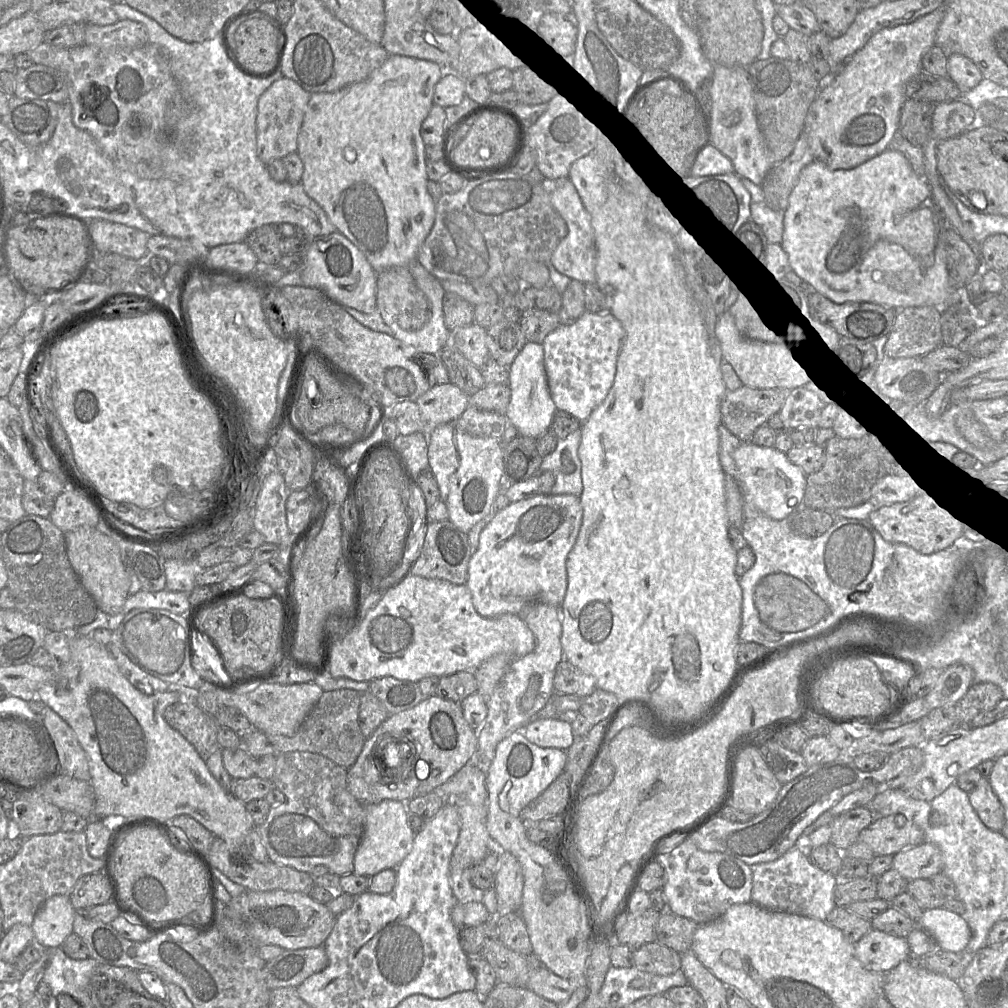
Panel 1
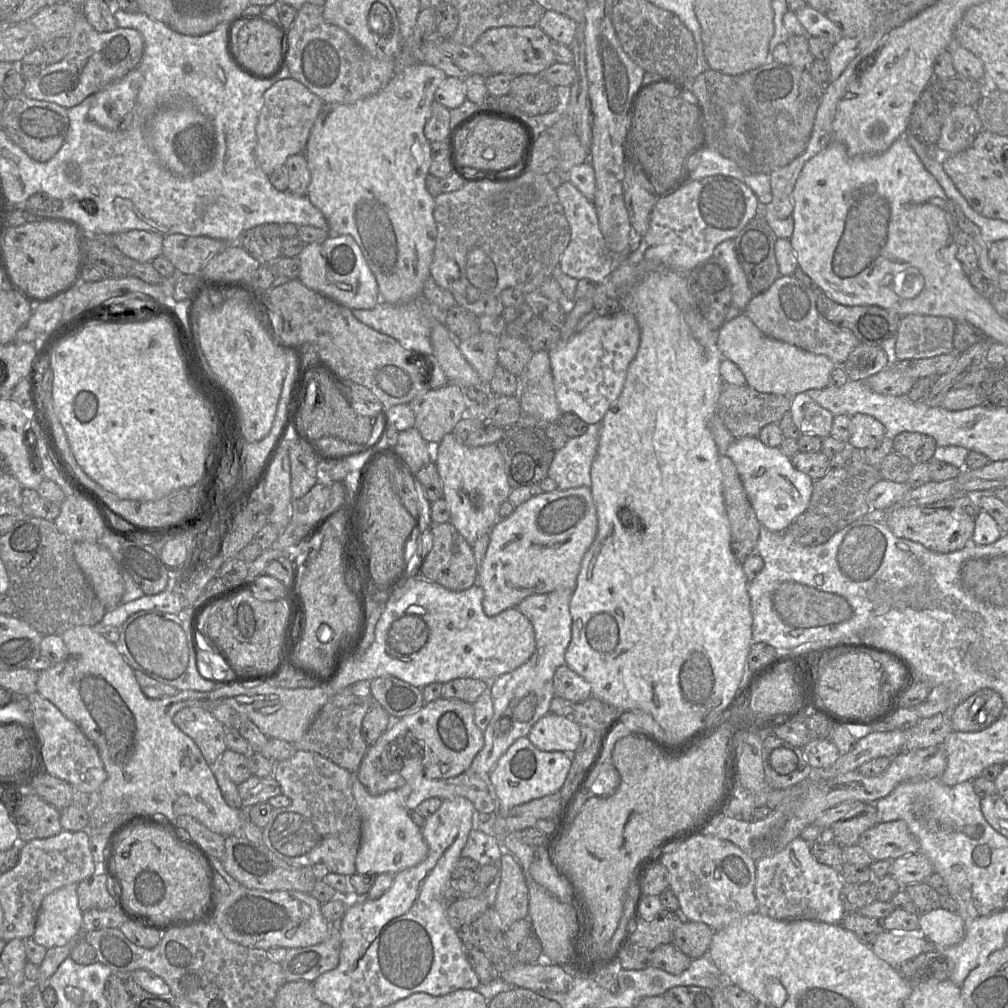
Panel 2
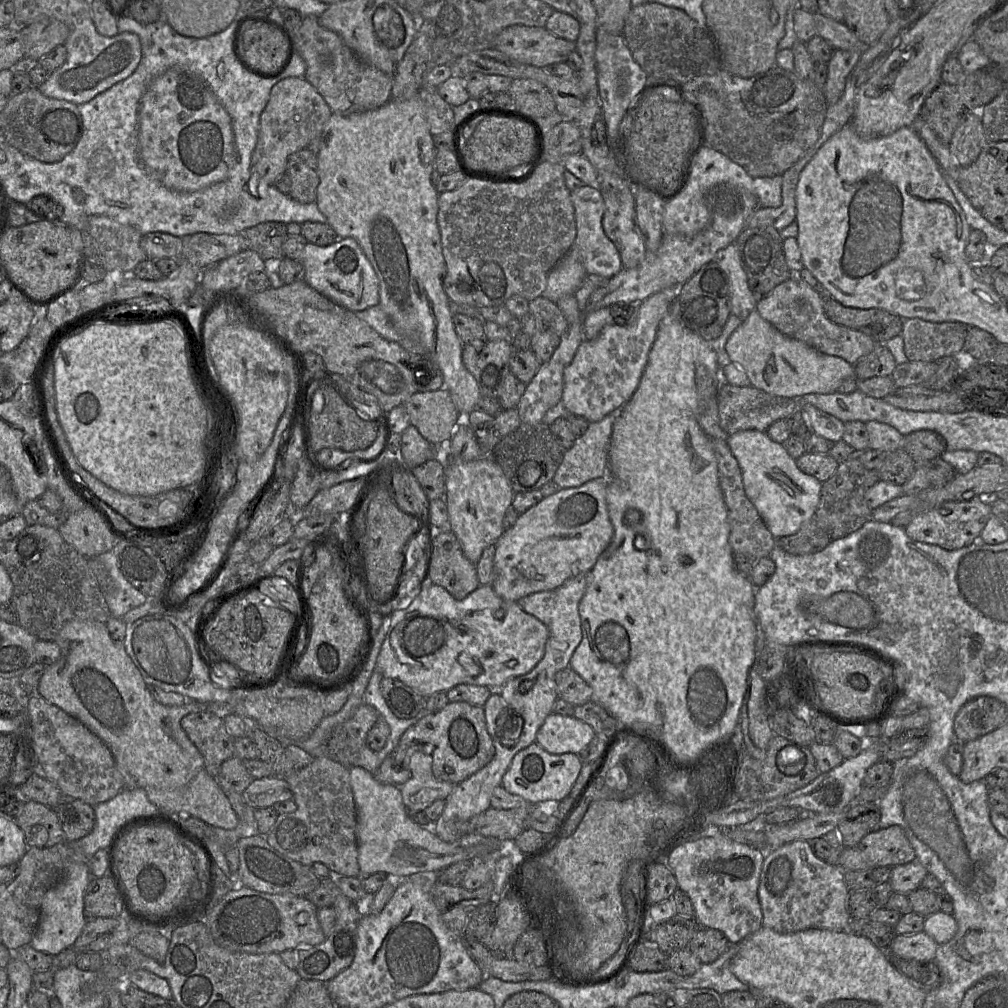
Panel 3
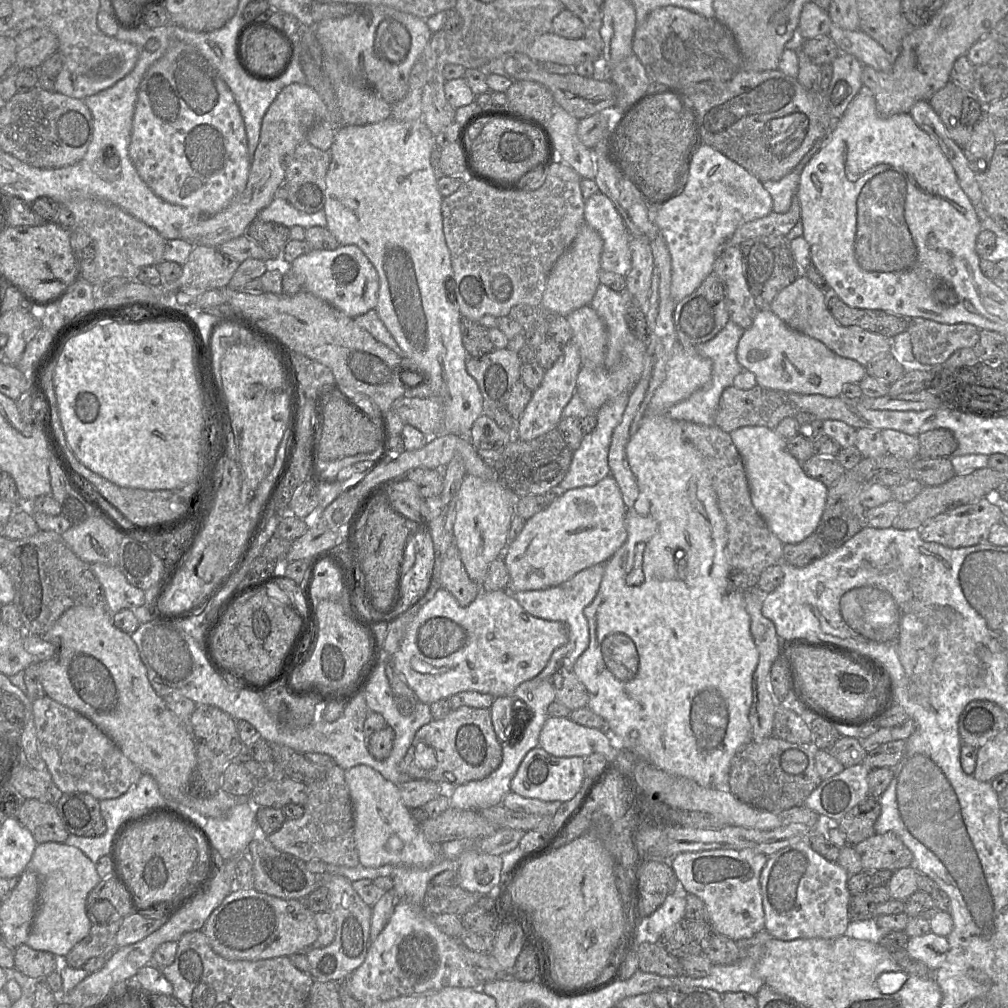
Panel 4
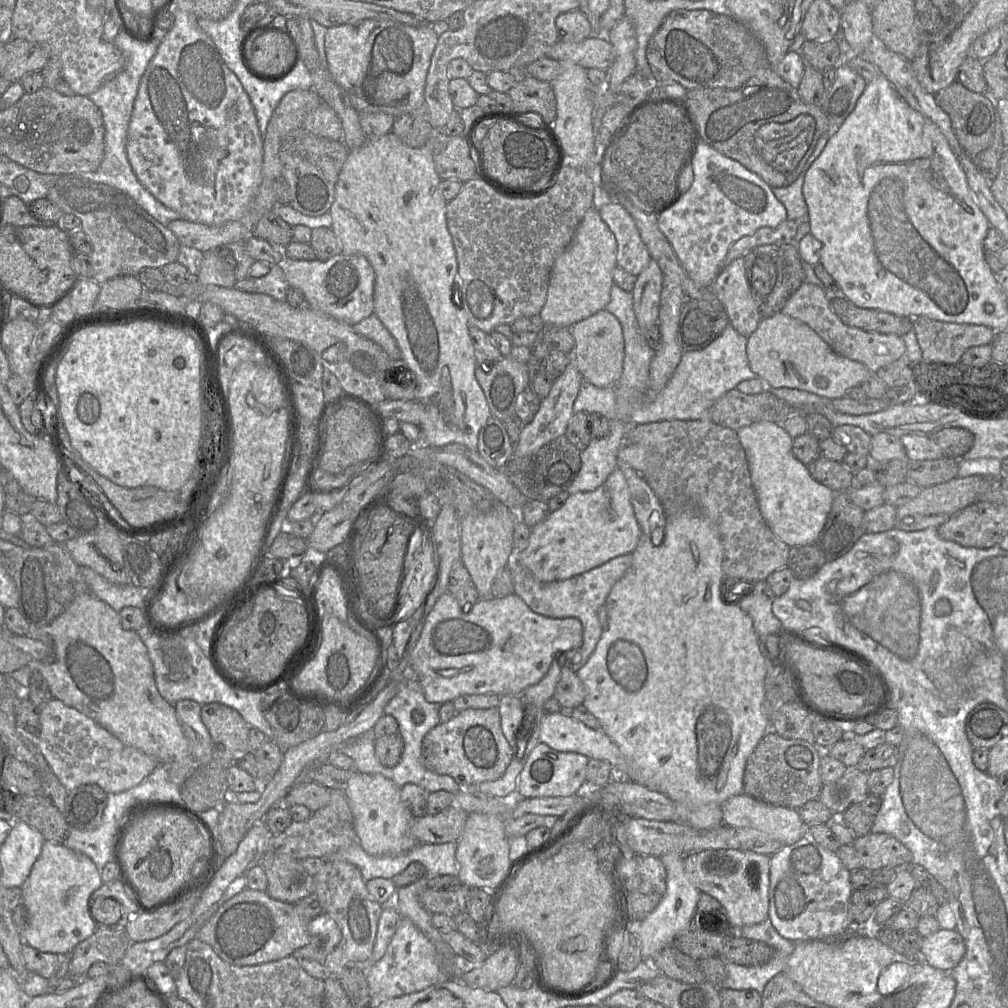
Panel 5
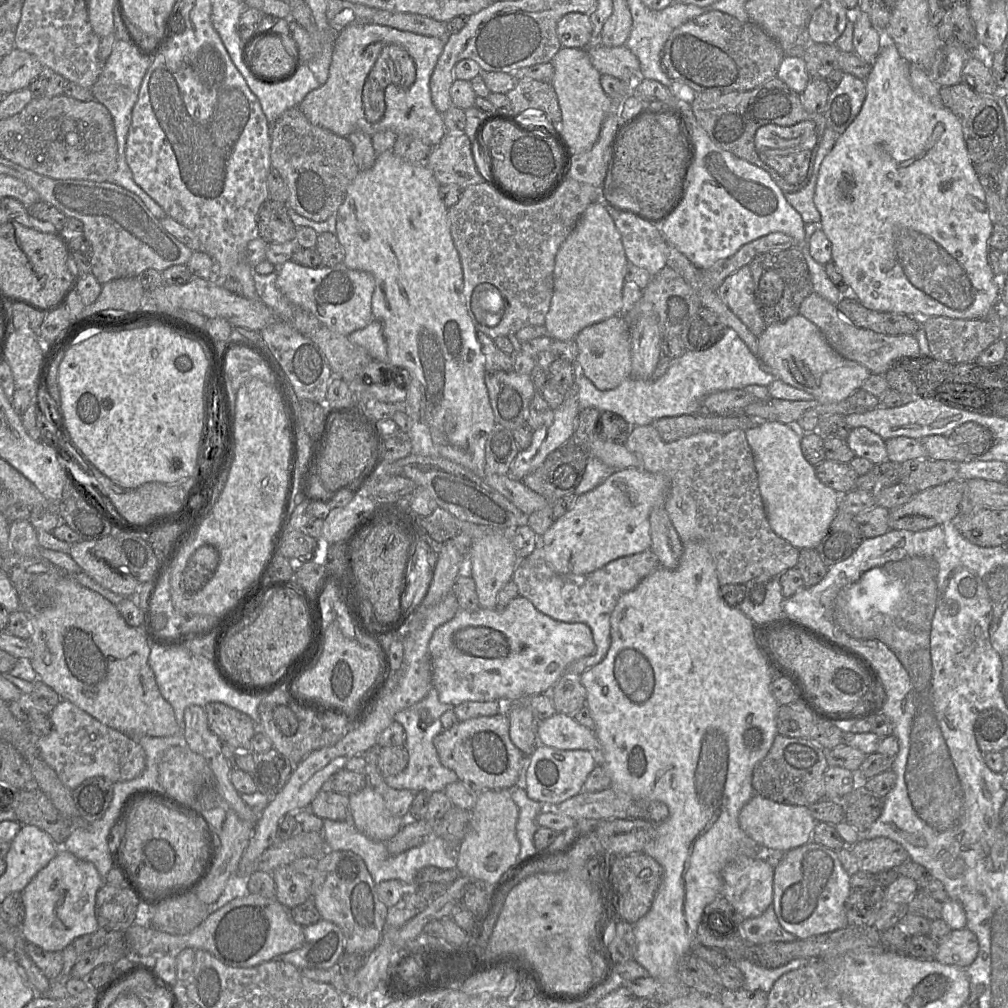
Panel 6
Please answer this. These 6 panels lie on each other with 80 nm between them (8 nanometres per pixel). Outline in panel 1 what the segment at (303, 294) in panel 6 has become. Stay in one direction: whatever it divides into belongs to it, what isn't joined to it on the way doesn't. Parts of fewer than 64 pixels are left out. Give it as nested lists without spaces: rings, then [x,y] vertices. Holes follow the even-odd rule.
[[[335,232],[319,236],[308,250],[300,255],[303,260],[303,286],[321,290],[341,306],[348,306],[363,313],[373,313],[377,310],[377,273],[365,255],[343,234]]]

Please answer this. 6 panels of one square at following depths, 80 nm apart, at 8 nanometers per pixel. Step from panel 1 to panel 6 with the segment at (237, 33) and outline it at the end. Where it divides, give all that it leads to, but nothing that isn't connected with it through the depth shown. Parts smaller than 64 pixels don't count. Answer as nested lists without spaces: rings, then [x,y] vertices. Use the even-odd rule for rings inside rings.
[[[285,35],[280,39],[278,37],[266,36],[255,40],[246,52],[246,57],[251,69],[258,75],[267,79],[279,79],[288,75],[293,66],[293,46],[289,38]]]

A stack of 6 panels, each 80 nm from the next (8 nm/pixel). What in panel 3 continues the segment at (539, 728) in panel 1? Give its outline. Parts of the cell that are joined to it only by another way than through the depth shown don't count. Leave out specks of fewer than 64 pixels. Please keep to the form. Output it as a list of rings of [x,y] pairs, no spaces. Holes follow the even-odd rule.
[[[551,713],[538,730],[536,743],[552,754],[579,754],[595,735],[589,724],[575,716]]]

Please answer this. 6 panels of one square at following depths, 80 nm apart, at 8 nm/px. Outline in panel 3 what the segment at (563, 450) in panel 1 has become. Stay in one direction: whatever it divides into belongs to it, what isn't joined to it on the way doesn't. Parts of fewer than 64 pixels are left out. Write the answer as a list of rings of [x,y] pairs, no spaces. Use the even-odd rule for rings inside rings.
[[[611,413],[598,422],[590,423],[587,431],[577,437],[573,446],[566,450],[553,477],[560,488],[579,487],[588,481],[608,477],[608,450],[615,419],[616,413]]]

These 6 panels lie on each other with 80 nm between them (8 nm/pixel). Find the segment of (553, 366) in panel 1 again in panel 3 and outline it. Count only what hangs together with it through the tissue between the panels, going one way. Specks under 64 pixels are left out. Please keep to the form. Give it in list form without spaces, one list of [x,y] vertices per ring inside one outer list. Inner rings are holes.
[[[680,286],[661,290],[636,304],[635,318],[629,324],[607,325],[593,340],[582,341],[563,375],[561,403],[570,414],[582,416],[590,423],[598,422],[611,413],[617,413],[631,398],[647,365],[658,325],[670,311]]]

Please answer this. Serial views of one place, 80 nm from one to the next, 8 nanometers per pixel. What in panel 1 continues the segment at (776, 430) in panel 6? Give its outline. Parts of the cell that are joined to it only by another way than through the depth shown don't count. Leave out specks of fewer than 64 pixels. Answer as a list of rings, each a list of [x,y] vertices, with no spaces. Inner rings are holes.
[[[748,441],[741,443],[734,451],[733,458],[744,500],[750,501],[764,515],[782,520],[802,506],[806,474],[791,463],[785,453],[774,447],[760,447]]]

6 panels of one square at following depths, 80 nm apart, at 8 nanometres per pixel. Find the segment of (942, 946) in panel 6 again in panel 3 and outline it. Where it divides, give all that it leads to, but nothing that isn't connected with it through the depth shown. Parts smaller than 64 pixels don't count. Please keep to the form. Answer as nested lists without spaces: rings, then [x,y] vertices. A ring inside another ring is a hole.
[[[925,932],[896,934],[890,944],[889,953],[903,959],[931,961],[935,959],[938,944]]]

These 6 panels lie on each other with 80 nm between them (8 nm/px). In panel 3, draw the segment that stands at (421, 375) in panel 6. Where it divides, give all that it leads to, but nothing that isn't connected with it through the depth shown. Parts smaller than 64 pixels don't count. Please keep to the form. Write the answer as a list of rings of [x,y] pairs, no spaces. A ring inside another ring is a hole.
[[[418,93],[407,100],[390,99],[380,108],[363,113],[341,116],[332,114],[319,135],[319,150],[317,151],[319,185],[317,187],[316,204],[322,214],[327,218],[328,225],[337,233],[339,238],[351,237],[355,239],[363,250],[365,256],[372,265],[379,280],[379,305],[387,313],[394,327],[407,337],[413,337],[419,342],[431,363],[435,364],[443,375],[444,387],[447,389],[461,416],[467,416],[477,409],[477,403],[481,395],[479,385],[475,377],[468,371],[462,360],[463,344],[461,343],[454,327],[453,313],[449,306],[449,297],[443,288],[443,278],[446,273],[446,265],[442,252],[441,234],[437,221],[438,197],[436,187],[431,183],[431,172],[435,161],[435,146],[430,133],[424,104]]]

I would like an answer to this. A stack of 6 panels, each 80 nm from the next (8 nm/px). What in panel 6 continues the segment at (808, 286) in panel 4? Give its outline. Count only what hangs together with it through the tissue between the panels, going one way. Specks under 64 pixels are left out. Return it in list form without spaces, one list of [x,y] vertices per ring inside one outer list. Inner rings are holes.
[[[815,292],[804,299],[798,314],[815,324],[838,354],[865,366],[871,374],[885,375],[900,359],[920,356],[919,343],[914,335],[885,335],[856,327],[840,315],[835,305]]]

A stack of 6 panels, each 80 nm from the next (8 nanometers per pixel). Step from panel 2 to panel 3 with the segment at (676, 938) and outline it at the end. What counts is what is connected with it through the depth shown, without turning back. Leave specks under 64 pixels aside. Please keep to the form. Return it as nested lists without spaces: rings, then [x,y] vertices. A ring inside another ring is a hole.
[[[700,927],[686,949],[696,955],[702,963],[712,963],[726,952],[730,945],[719,930]]]

